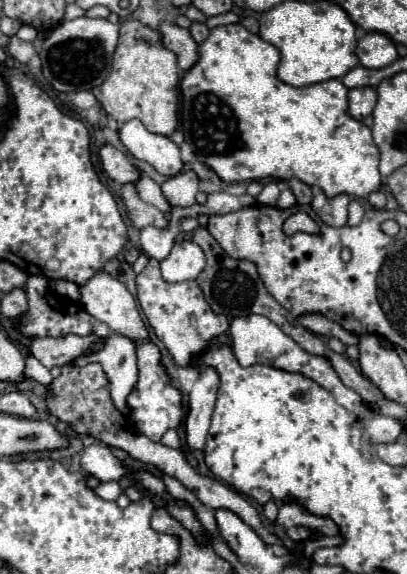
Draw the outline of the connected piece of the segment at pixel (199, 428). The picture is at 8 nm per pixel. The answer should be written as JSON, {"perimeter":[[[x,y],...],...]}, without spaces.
{"perimeter":[[[210,367],[202,371],[184,368],[184,382],[176,379],[176,385],[173,386],[180,390],[188,408],[185,418],[186,447],[190,451],[202,451],[206,445],[210,417],[216,403],[218,375]]]}

